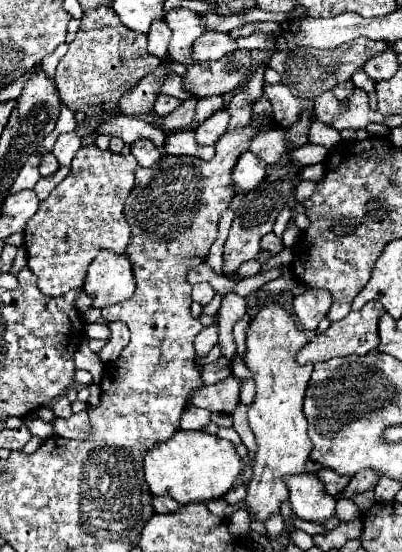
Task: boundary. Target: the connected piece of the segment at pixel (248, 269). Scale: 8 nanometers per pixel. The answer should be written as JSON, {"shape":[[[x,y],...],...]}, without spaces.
{"shape":[[[254,259],[254,261],[248,261],[248,263],[242,263],[240,265],[240,269],[238,269],[238,277],[236,279],[232,279],[234,283],[238,283],[240,279],[246,279],[246,277],[250,277],[250,275],[256,275],[260,271],[260,263]]]}

